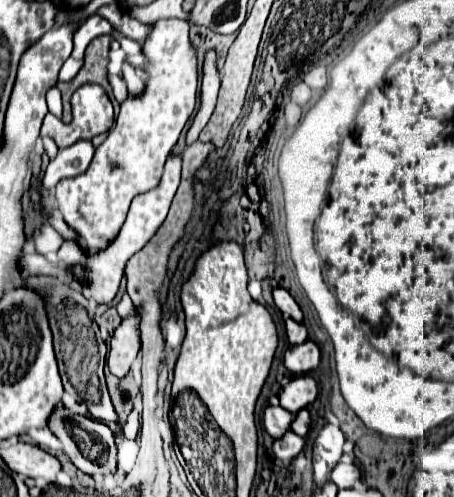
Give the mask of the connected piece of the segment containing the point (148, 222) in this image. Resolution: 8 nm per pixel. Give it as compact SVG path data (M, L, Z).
M170 155L168 161L166 161L166 167L164 167L164 175L162 175L162 181L156 189L148 191L148 193L142 193L142 195L136 195L132 199L132 205L130 205L130 211L128 211L128 217L116 237L116 241L112 241L112 245L92 257L88 257L88 269L90 269L90 293L94 297L98 297L102 303L108 303L114 299L116 291L118 291L118 285L120 285L120 279L124 275L124 265L126 261L138 251L142 249L150 239L152 235L160 229L160 225L164 223L166 219L166 213L168 213L168 207L172 203L172 197L178 189L178 183L180 183L180 167L182 167L182 155Z

